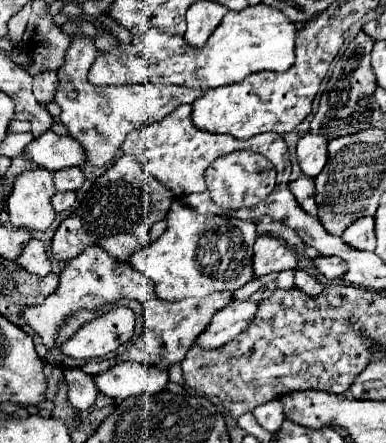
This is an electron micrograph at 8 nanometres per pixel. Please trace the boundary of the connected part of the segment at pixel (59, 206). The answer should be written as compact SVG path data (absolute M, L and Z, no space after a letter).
M57 192L57 194L51 198L51 202L53 202L55 212L67 210L67 208L71 208L73 202L75 202L75 192Z

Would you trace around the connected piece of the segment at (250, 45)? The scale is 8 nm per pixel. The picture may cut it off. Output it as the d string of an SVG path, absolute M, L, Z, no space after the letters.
M257 4L257 6L247 6L245 10L239 12L227 12L217 30L209 36L207 44L201 48L189 46L181 34L165 34L159 28L151 26L145 34L133 34L131 44L117 44L115 48L103 52L97 56L95 64L89 70L89 82L91 84L181 84L189 88L215 88L215 86L225 86L225 84L235 84L241 82L245 76L251 72L259 70L287 70L295 62L295 30L297 24L289 22L277 8Z

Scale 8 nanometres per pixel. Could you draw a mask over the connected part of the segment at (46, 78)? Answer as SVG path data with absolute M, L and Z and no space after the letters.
M53 70L33 76L33 94L41 104L51 102L55 90L57 90L57 74Z

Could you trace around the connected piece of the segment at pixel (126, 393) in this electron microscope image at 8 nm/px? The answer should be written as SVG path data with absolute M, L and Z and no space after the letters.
M121 362L107 372L95 376L101 394L125 400L139 394L157 394L167 390L169 370L163 366L141 366L141 362Z

